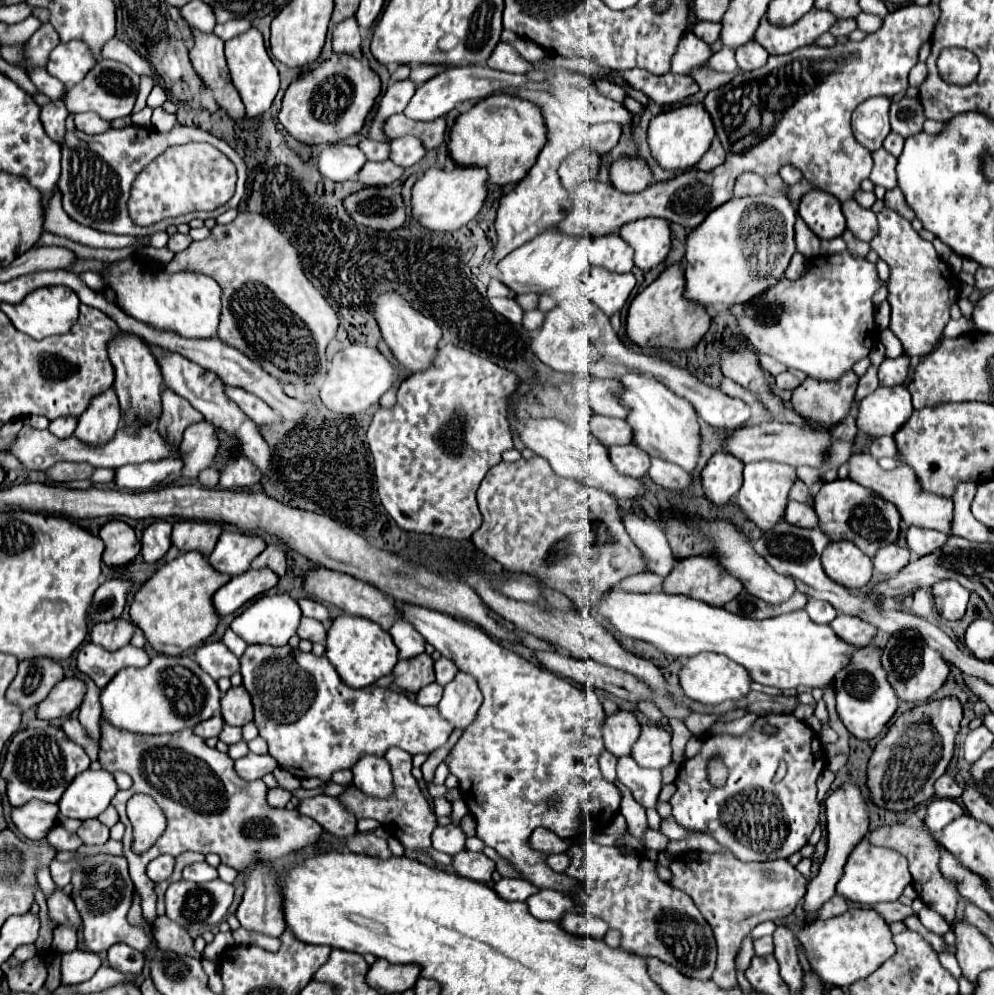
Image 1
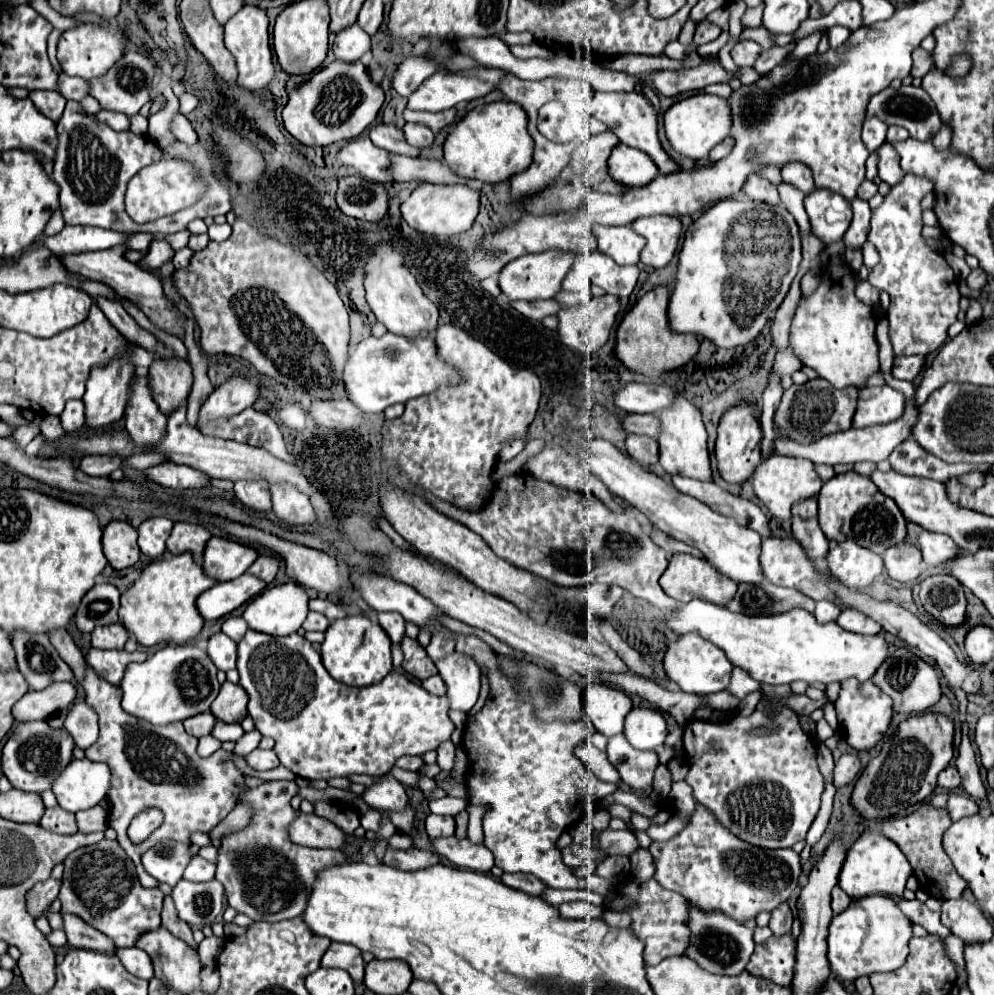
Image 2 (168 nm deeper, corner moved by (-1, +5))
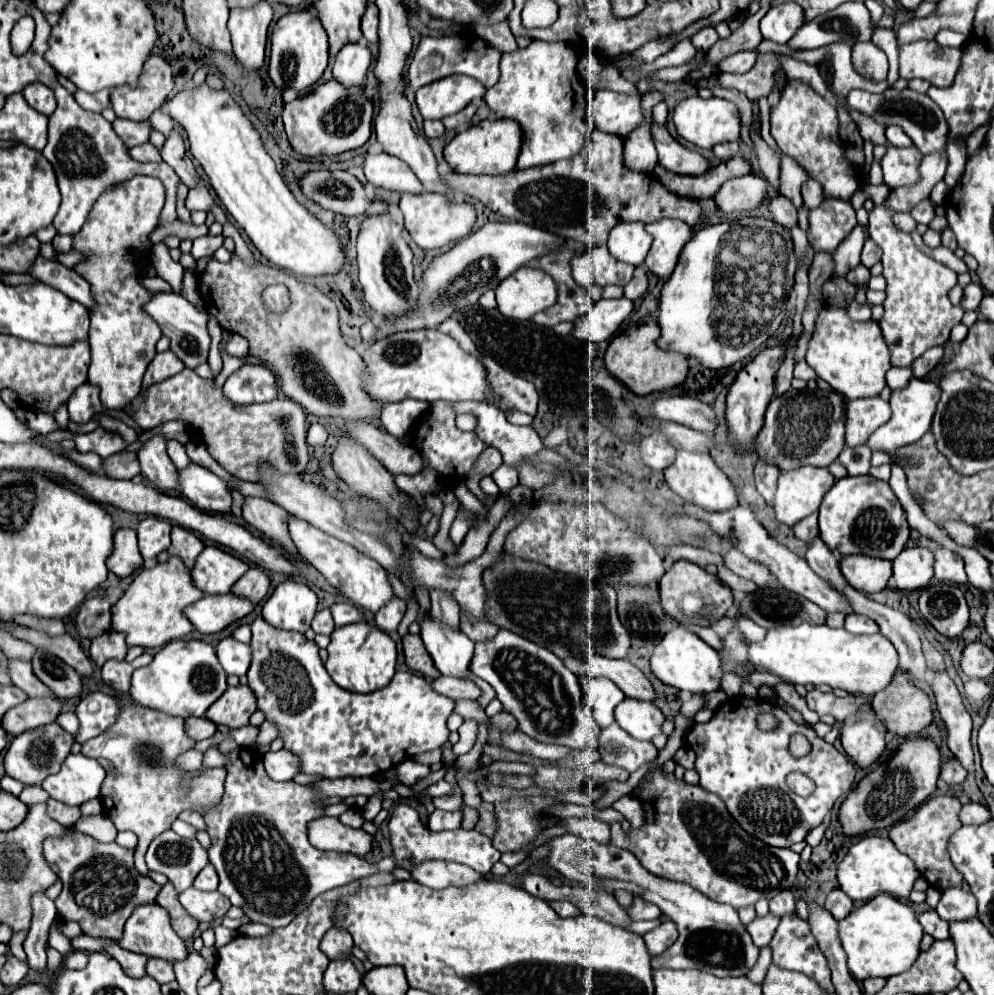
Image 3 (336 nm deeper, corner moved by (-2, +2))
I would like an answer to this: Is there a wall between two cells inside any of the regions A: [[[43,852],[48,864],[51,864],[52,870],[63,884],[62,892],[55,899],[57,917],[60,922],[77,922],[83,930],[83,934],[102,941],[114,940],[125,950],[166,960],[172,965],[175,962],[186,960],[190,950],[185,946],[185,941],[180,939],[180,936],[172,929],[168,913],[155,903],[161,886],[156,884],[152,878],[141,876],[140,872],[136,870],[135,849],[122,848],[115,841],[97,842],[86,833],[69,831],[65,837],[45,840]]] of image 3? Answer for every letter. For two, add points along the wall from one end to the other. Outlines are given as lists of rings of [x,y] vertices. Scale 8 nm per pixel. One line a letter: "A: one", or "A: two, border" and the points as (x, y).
A: two, border (154, 903), (142, 903), (130, 914), (123, 926), (122, 939), (118, 942)

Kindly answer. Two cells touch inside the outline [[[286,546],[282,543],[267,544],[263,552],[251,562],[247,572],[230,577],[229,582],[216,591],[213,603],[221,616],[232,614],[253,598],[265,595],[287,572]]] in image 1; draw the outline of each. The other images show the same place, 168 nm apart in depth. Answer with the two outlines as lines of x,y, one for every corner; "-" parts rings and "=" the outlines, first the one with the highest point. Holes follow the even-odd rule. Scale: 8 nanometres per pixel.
282,543
267,544
263,552
251,562
253,569
270,568
279,577
284,577
287,572
286,546
=
250,567
243,574
230,577
229,582
216,591
213,596
214,608
220,617
232,614
253,598
265,595
278,582
279,576
272,569

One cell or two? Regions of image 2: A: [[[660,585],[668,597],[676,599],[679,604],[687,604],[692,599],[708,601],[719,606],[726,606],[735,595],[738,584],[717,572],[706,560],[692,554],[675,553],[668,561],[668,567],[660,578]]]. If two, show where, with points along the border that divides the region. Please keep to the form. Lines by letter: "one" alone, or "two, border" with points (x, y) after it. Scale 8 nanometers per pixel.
A: one

